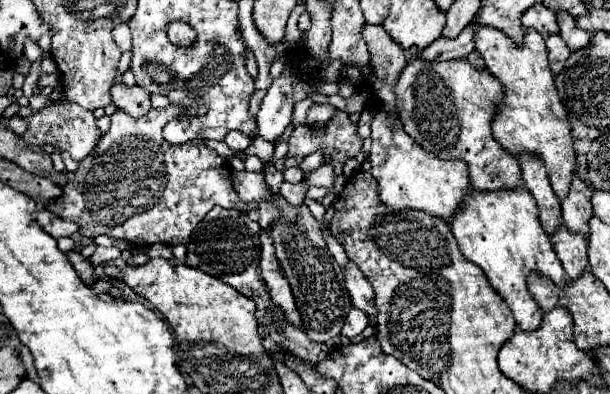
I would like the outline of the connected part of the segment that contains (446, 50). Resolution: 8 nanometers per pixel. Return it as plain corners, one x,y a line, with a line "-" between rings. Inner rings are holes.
439,38
425,50
417,54
417,58
423,60
455,60
455,58
467,58
469,52
473,52
473,44
451,44
451,40

